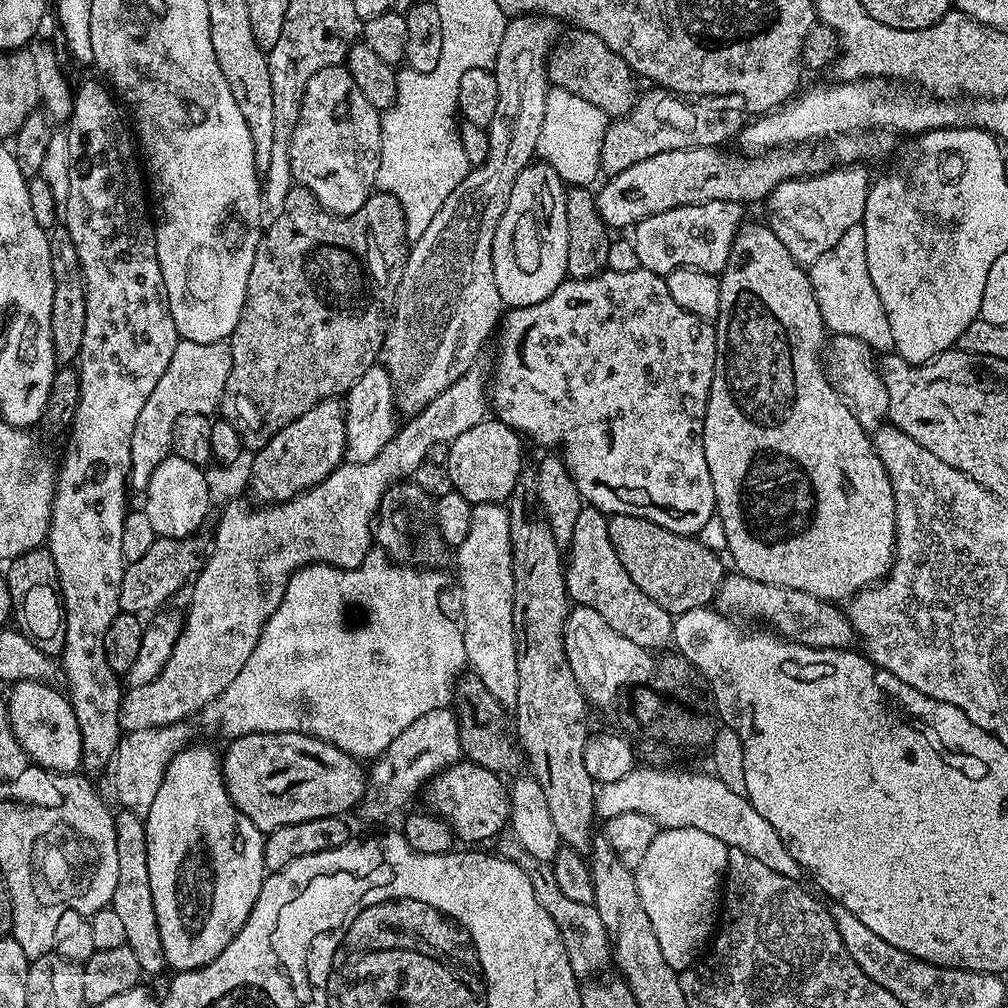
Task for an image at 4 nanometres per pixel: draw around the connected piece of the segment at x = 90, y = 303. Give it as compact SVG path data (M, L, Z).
M88 80L81 88L75 89L72 115L66 121L70 142L70 194L62 204L62 224L70 232L81 263L86 322L78 359L78 410L72 419L72 427L66 432L68 449L64 452L64 461L59 461L58 464L56 493L46 541L48 552L54 558L54 566L58 570L60 599L64 601L66 642L62 653L62 676L64 672L64 680L68 683L66 695L72 703L76 719L78 756L83 767L85 764L89 768L89 773L113 763L122 735L121 677L110 670L106 662L106 630L110 630L110 622L114 622L116 615L121 612L120 591L126 567L122 554L122 524L126 522L130 511L130 444L134 438L134 422L138 422L138 414L142 414L146 398L150 398L154 386L158 386L158 378L166 374L166 366L170 366L170 358L174 358L176 343L181 340L170 314L166 282L162 282L162 266L158 266L156 229L153 217L152 220L148 217L150 200L146 195L146 176L142 168L140 173L140 168L136 165L138 148L130 128L128 133L128 128L124 125L117 97L103 83L100 84Z

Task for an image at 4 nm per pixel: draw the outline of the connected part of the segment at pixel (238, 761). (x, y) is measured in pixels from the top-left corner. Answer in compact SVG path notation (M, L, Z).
M259 732L235 737L229 744L232 745L228 753L222 756L224 784L234 806L242 810L242 814L246 814L262 833L278 830L278 826L306 822L310 818L348 814L364 799L366 772L360 769L363 768L361 761L316 736L304 732Z

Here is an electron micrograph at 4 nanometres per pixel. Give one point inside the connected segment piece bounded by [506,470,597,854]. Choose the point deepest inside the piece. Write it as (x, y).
(551, 723)

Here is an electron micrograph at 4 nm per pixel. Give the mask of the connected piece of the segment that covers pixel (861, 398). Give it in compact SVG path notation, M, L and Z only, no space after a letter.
M835 334L825 343L822 363L828 385L844 399L844 405L852 411L854 418L858 418L863 428L875 430L881 427L888 410L888 395L880 377L874 349L862 342L862 338L854 338L850 334Z

